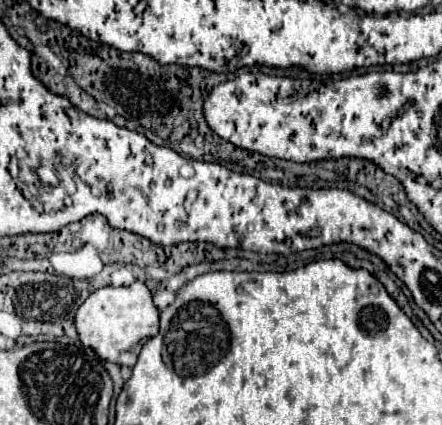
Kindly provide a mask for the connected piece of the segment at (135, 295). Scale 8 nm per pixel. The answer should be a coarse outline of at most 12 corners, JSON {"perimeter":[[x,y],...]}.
{"perimeter":[[142,280],[94,290],[76,312],[80,342],[134,366],[158,334]]}

